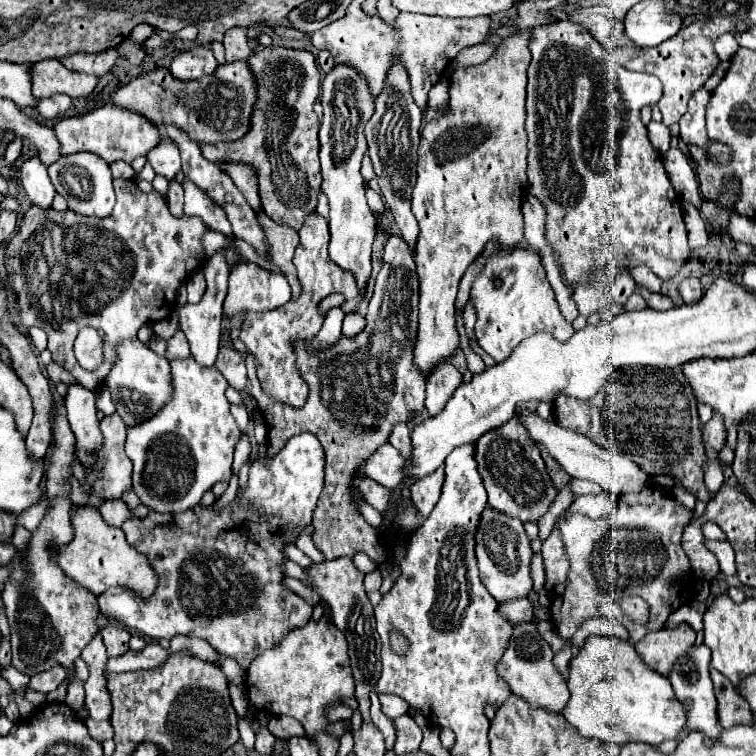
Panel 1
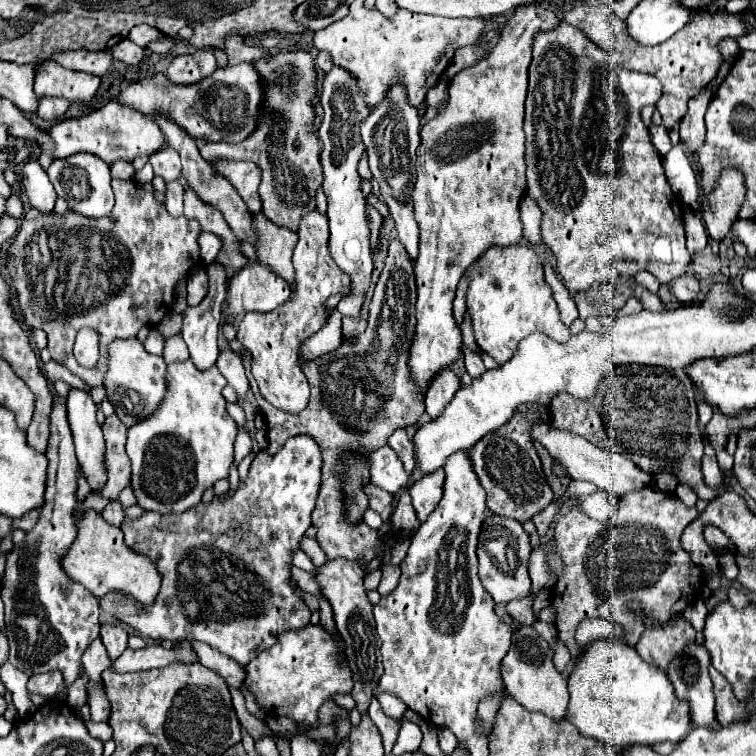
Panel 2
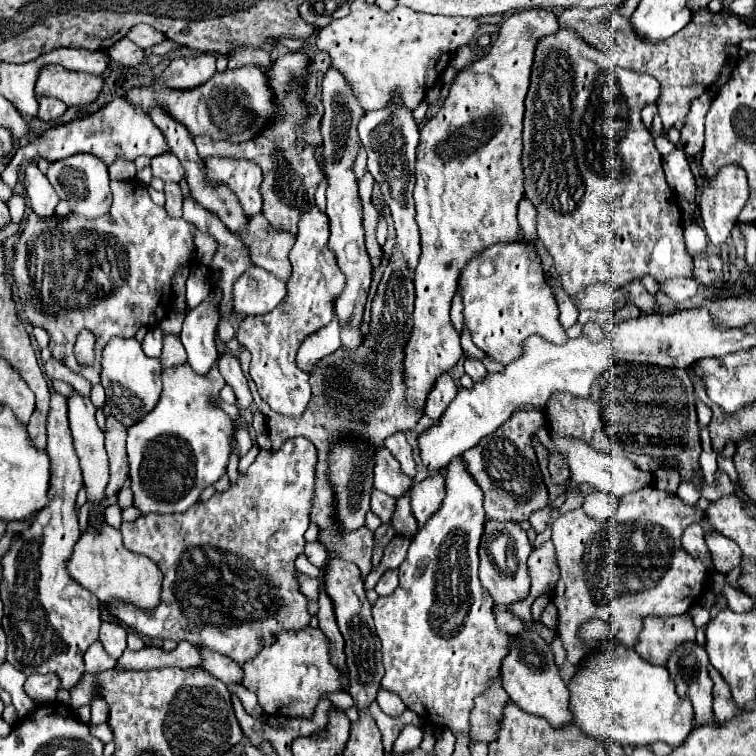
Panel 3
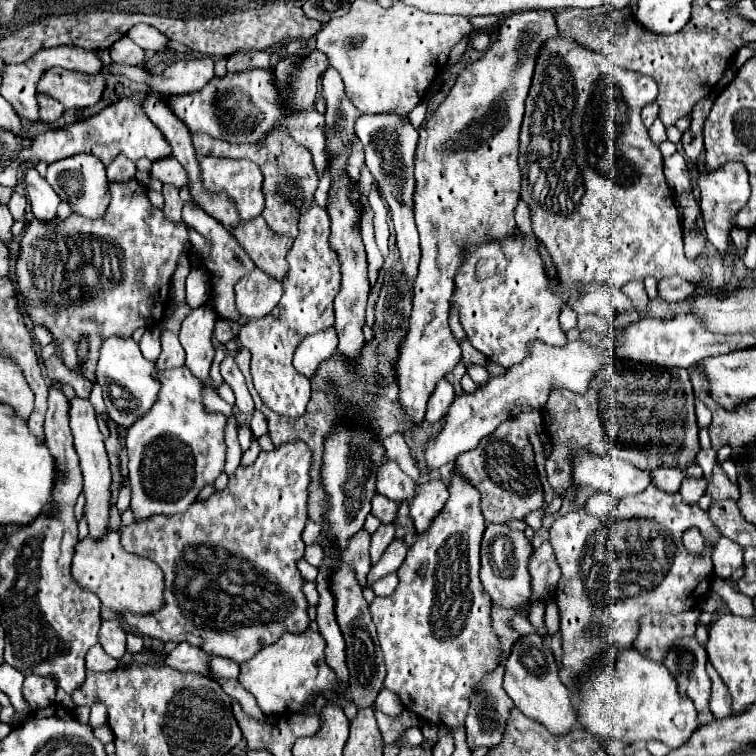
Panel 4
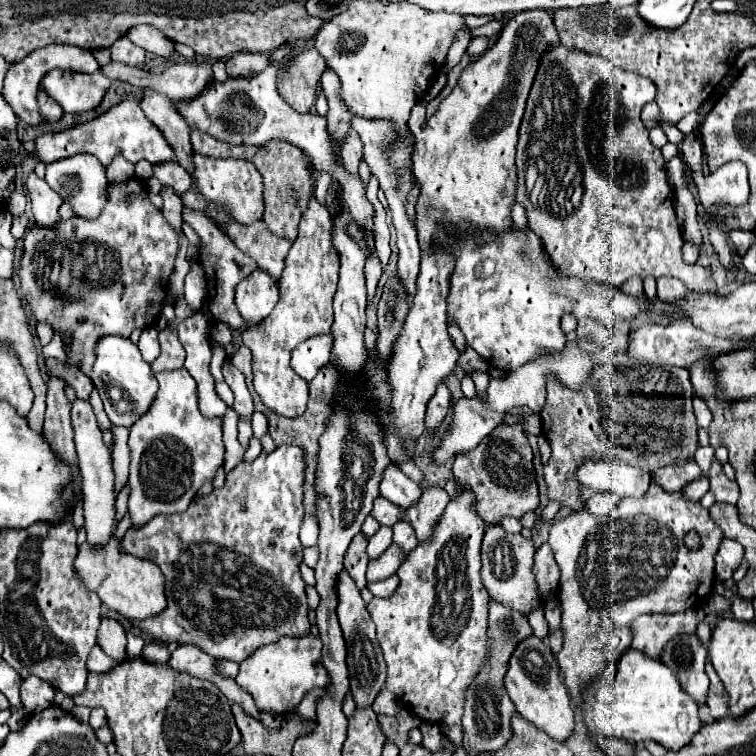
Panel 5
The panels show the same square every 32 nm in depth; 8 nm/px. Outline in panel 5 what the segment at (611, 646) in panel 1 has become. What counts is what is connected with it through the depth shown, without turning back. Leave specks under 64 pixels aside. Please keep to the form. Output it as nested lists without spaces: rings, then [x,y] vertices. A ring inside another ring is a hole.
[[[626,650],[618,662],[618,674],[608,684],[596,684],[592,692],[588,692],[588,700],[584,702],[584,724],[592,728],[592,732],[600,732],[604,736],[622,738],[630,744],[642,744],[646,740],[654,740],[662,744],[666,750],[678,752],[686,744],[690,744],[692,736],[702,728],[702,720],[698,714],[698,704],[682,690],[680,680],[672,674],[668,666],[660,660],[652,660],[636,650]]]

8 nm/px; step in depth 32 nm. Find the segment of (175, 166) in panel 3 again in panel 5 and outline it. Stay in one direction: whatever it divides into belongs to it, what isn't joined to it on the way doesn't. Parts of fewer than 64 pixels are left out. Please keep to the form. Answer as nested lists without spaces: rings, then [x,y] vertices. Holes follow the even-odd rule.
[[[158,164],[154,168],[154,176],[160,180],[162,186],[174,188],[174,192],[182,198],[186,192],[192,190],[192,178],[180,164]]]

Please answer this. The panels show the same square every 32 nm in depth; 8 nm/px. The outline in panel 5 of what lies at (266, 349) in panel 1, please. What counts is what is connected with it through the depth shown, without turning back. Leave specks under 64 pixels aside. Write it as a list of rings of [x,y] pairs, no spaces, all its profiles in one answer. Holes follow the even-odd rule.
[[[310,194],[308,210],[300,220],[300,232],[292,244],[284,270],[278,278],[280,298],[268,320],[260,326],[246,328],[242,332],[242,342],[250,348],[254,356],[254,388],[262,402],[286,418],[296,418],[304,414],[304,404],[308,402],[308,384],[294,374],[290,368],[292,350],[310,336],[328,334],[332,326],[332,296],[336,292],[340,256],[332,242],[334,226],[330,212],[320,204],[314,194]]]

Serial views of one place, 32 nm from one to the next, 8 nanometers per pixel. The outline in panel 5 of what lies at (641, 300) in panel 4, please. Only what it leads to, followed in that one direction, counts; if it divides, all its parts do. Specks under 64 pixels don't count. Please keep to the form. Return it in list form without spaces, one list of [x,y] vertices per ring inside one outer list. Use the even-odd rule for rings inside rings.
[[[638,276],[628,278],[628,280],[622,284],[622,290],[624,290],[626,294],[632,294],[632,296],[642,296],[642,294],[644,294],[644,292],[642,292],[642,280],[640,280]]]

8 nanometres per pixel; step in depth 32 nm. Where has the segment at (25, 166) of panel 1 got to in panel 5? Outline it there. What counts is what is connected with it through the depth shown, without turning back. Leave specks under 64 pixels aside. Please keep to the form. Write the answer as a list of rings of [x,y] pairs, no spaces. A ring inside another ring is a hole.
[[[34,172],[28,176],[26,182],[30,202],[32,202],[32,214],[40,228],[56,228],[60,222],[58,208],[62,204],[62,198],[46,184],[46,180],[38,178]]]

